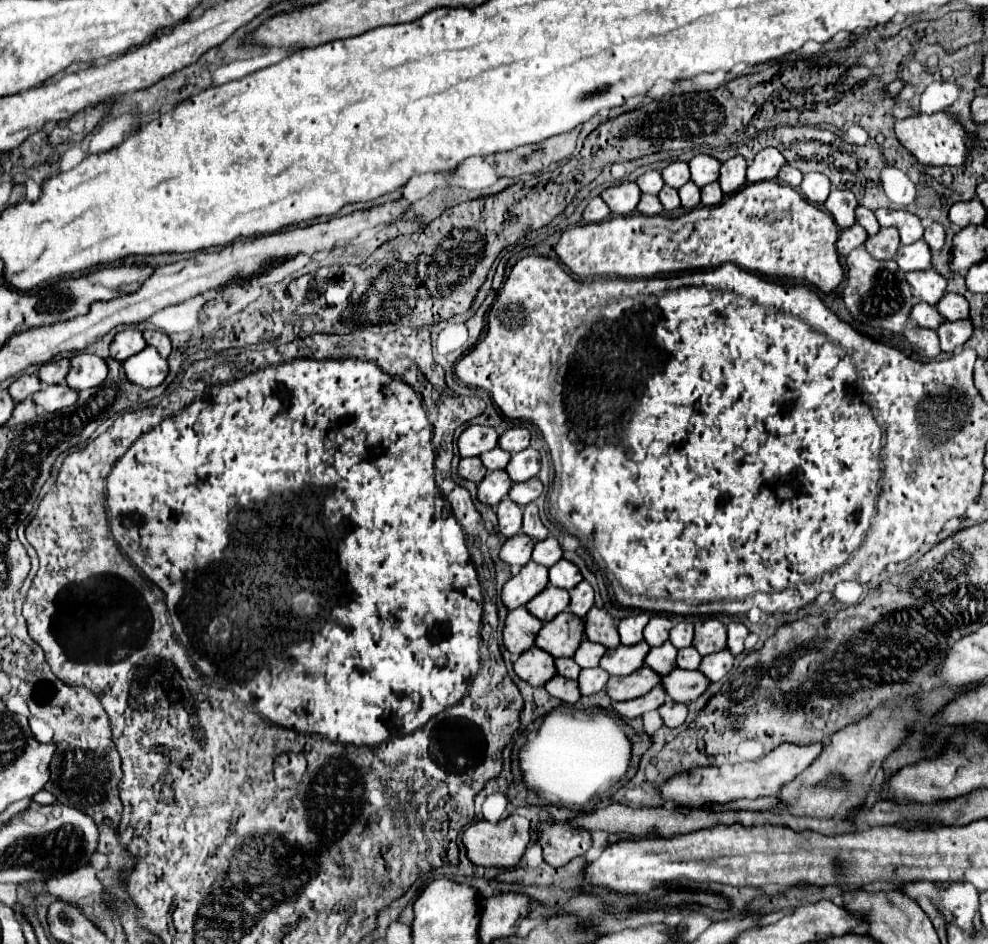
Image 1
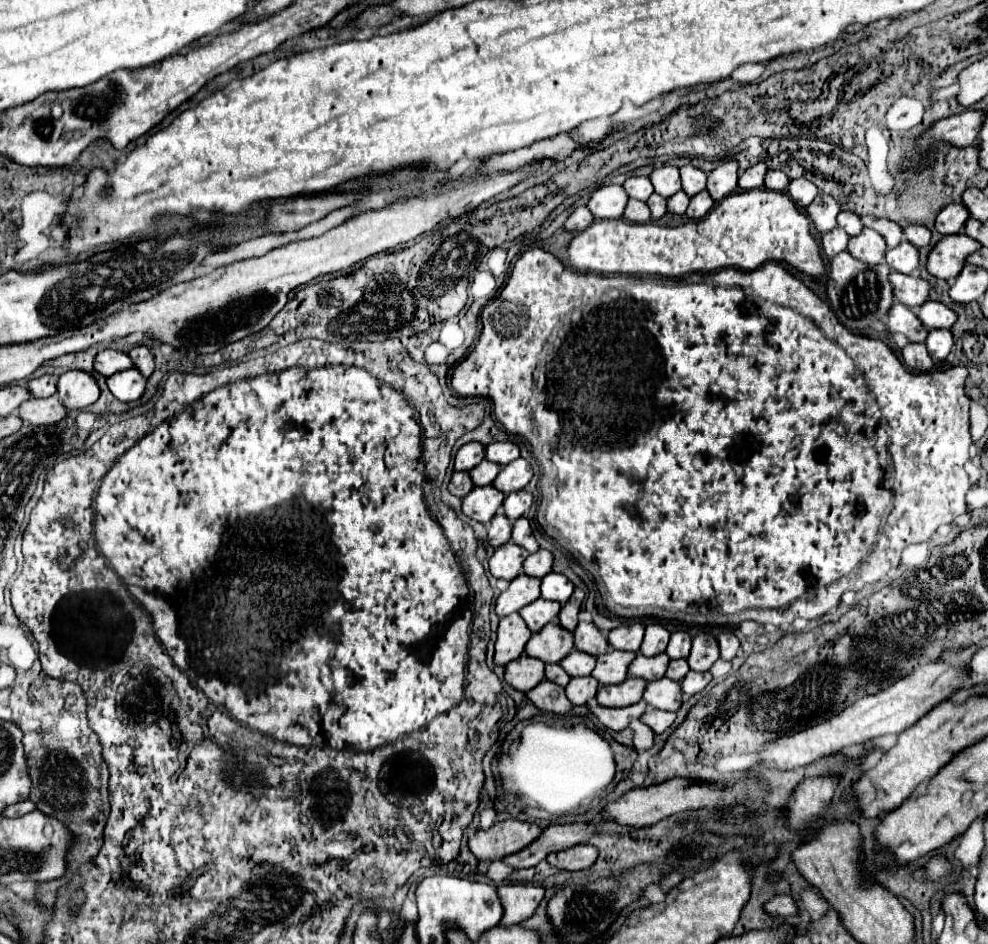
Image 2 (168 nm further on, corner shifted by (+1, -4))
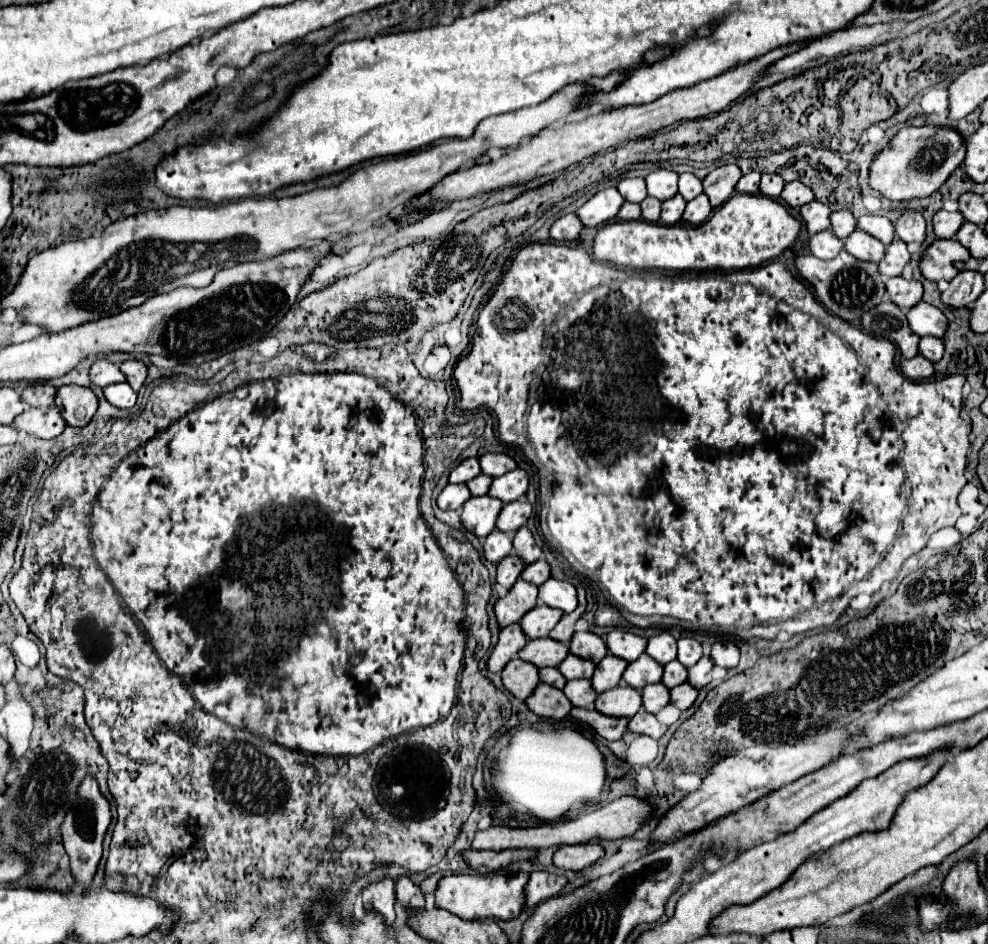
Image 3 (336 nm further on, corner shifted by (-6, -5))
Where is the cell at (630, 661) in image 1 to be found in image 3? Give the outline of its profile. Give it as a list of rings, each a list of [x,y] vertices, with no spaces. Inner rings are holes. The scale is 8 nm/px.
[[[612,654],[604,656],[604,658],[598,662],[596,672],[594,672],[594,676],[592,676],[594,690],[596,690],[598,694],[602,694],[602,692],[618,686],[620,680],[622,680],[622,674],[624,674],[624,670],[626,670],[626,666],[628,666],[628,662],[622,660],[622,658],[618,658],[618,656],[612,656]]]

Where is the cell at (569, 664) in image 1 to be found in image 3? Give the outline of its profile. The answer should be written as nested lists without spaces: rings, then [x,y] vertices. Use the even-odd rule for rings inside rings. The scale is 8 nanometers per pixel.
[[[540,668],[540,680],[546,684],[552,684],[556,688],[564,688],[564,684],[568,682],[558,668]]]

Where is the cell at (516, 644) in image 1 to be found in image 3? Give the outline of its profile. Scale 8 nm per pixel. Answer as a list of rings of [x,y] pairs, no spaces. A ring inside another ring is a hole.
[[[510,624],[506,628],[500,630],[500,638],[498,644],[492,650],[492,656],[488,660],[488,668],[490,672],[500,672],[512,658],[518,656],[520,648],[526,646],[526,636],[520,628],[520,624]]]

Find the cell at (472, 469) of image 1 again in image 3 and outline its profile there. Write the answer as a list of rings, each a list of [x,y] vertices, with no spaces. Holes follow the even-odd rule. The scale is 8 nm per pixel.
[[[448,484],[438,496],[438,506],[442,510],[458,510],[470,498],[470,490],[466,484]]]

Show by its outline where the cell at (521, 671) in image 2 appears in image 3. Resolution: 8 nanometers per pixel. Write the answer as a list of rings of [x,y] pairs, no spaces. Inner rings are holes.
[[[514,658],[502,670],[502,682],[516,698],[526,700],[540,682],[538,668],[532,662],[526,662],[522,658]]]

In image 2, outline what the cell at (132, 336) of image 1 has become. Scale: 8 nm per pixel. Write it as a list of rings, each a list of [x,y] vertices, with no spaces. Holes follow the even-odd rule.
[[[105,349],[105,351],[97,353],[95,363],[93,363],[93,369],[99,375],[103,375],[103,377],[111,377],[113,373],[125,371],[129,367],[133,367],[129,355],[127,353],[121,353],[121,351],[115,351],[115,349]]]

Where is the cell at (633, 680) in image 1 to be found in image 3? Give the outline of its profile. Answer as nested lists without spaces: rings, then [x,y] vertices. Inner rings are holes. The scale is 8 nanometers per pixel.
[[[616,686],[612,690],[606,690],[602,692],[598,698],[596,698],[596,704],[598,712],[606,714],[606,716],[626,716],[626,718],[632,718],[640,708],[642,708],[642,694],[640,690],[636,688],[630,688],[630,686]]]

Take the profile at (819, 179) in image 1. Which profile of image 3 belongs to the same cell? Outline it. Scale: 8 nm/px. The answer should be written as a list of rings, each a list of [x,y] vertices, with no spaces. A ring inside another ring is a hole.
[[[790,182],[784,186],[784,192],[780,194],[780,198],[786,204],[790,204],[792,208],[800,208],[814,200],[814,192],[808,186],[804,186],[802,182]]]

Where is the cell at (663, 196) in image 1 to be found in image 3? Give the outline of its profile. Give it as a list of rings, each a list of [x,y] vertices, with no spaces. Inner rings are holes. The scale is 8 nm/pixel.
[[[648,196],[646,200],[640,202],[640,206],[642,206],[642,218],[644,220],[648,220],[648,222],[658,222],[660,220],[660,212],[662,212],[662,202],[660,200]]]

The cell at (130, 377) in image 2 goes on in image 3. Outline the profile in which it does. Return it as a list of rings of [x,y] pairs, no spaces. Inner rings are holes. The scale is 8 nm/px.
[[[120,382],[120,384],[110,384],[104,388],[104,396],[110,404],[118,408],[130,408],[136,404],[136,392],[130,388],[130,384]]]

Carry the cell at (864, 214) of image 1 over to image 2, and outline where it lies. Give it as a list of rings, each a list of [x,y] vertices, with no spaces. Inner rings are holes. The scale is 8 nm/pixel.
[[[841,211],[841,213],[837,215],[837,227],[845,229],[847,235],[857,235],[857,233],[863,229],[863,223],[861,223],[861,219],[859,219],[855,213],[851,213],[851,211]]]

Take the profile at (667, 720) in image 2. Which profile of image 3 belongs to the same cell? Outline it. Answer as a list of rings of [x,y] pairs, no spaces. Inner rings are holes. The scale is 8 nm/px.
[[[640,710],[636,716],[630,718],[628,730],[636,732],[636,734],[646,734],[646,736],[658,740],[660,736],[664,736],[664,732],[668,730],[668,726],[660,724],[654,714],[648,714],[646,710]]]

